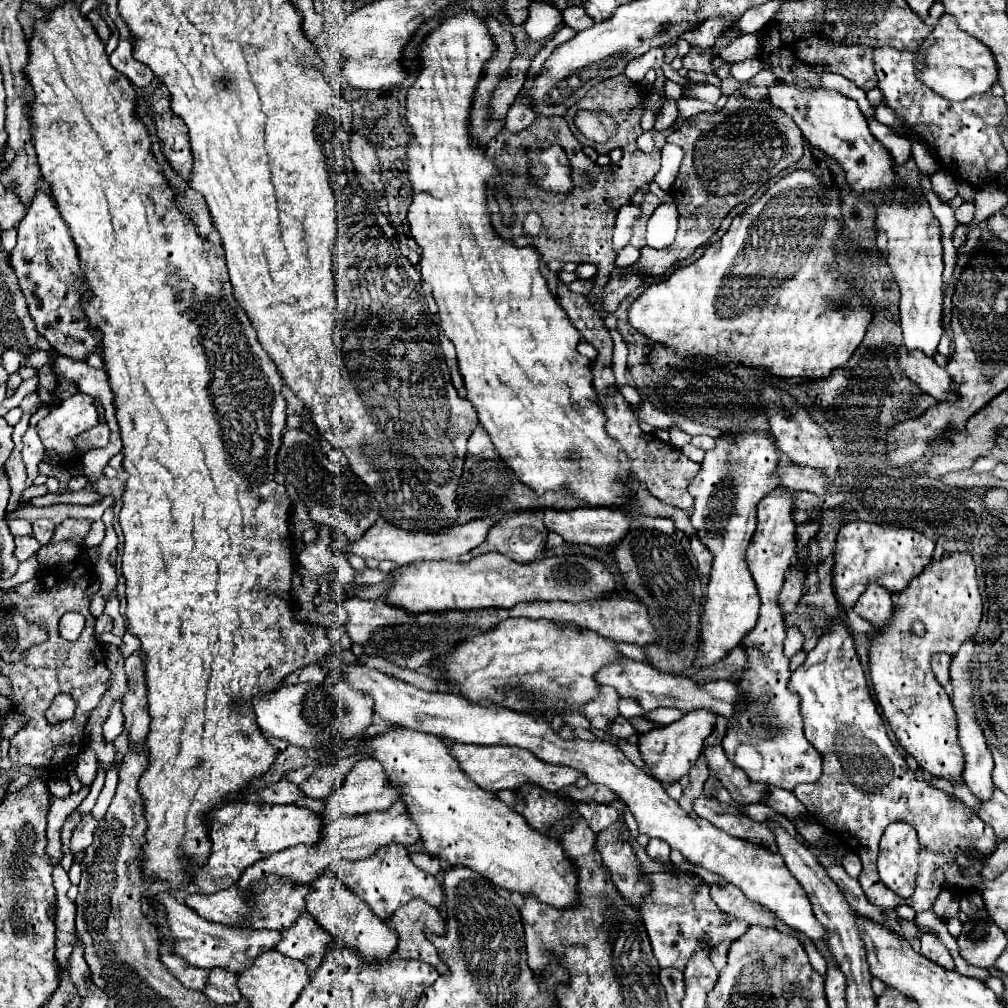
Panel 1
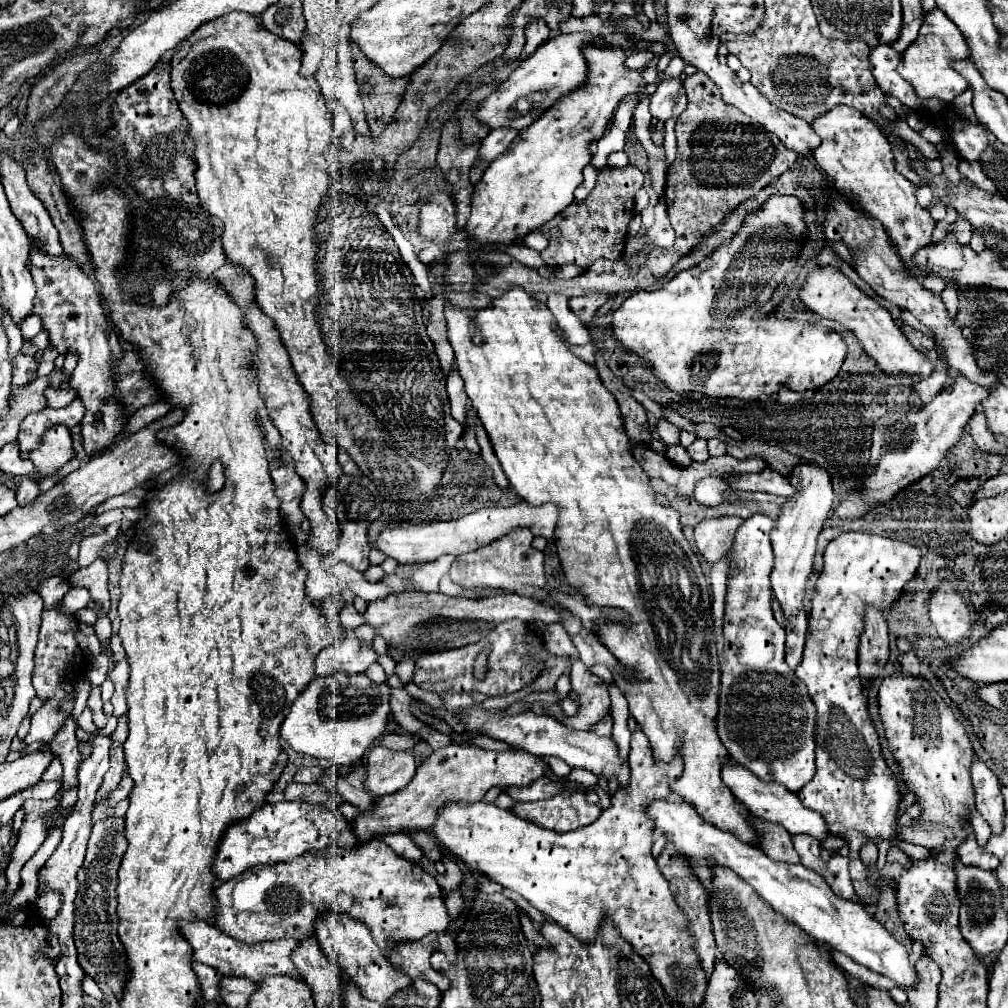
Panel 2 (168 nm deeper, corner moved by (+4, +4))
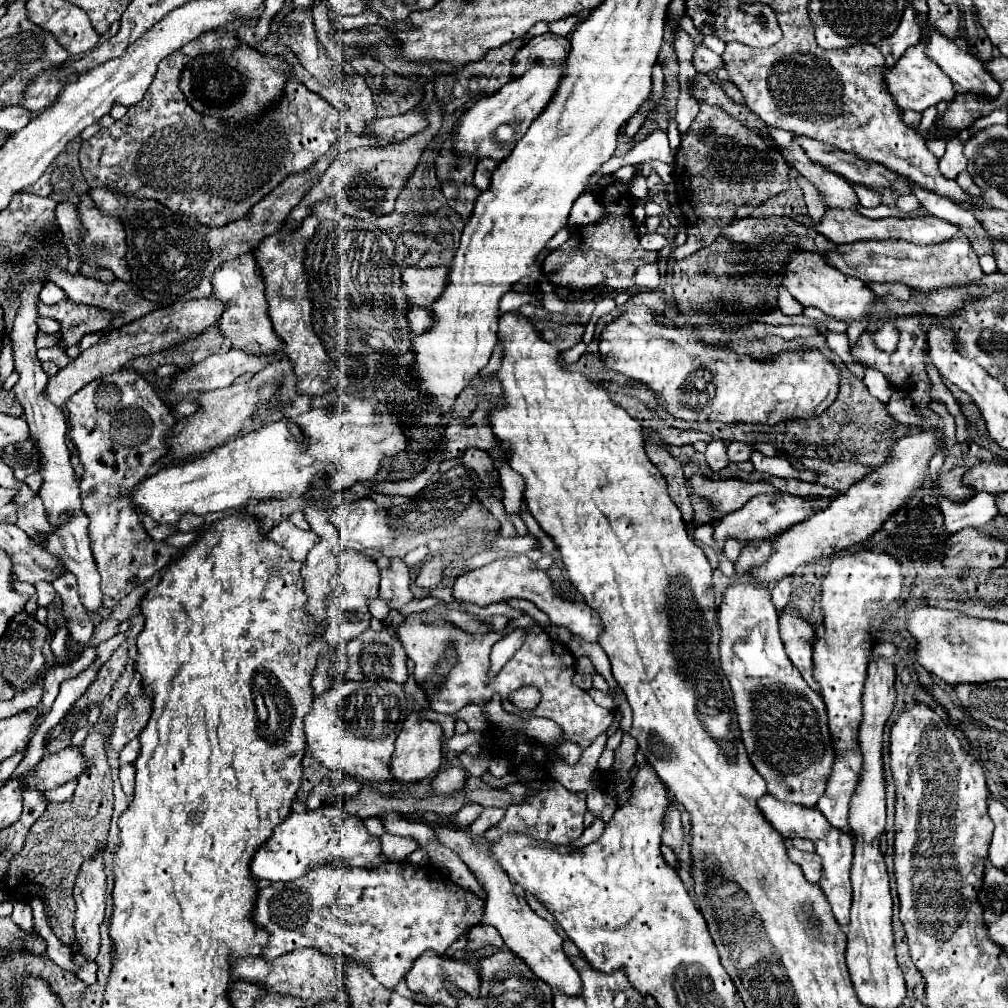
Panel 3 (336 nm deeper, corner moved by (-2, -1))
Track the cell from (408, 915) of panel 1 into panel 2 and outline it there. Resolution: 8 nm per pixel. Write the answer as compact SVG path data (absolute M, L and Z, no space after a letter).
M429 934L425 940L409 942L409 944L403 942L401 946L391 950L389 962L409 978L423 978L429 976L431 972L429 958L437 950L443 952L451 964L455 962L455 950L457 950L455 942L451 936L445 934Z

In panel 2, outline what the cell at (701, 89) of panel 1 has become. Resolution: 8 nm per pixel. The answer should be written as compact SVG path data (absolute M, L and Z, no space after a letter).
M667 80L667 82L659 82L657 92L651 96L651 116L657 122L667 122L671 118L673 106L675 106L675 96L681 88L679 80Z

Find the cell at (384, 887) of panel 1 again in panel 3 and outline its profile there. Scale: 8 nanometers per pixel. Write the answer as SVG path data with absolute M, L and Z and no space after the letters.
M385 861L381 863L379 867L373 867L373 869L367 869L367 867L349 867L349 865L341 865L341 863L327 863L323 867L315 867L315 869L309 869L303 877L295 879L295 881L275 881L267 887L259 887L257 889L257 897L255 897L255 907L253 907L253 923L257 923L259 927L263 927L269 935L269 943L263 947L263 955L267 959L275 959L283 953L289 953L293 949L299 949L299 947L315 947L319 949L321 953L325 955L331 955L331 957L345 957L345 959L355 959L355 961L365 961L371 965L371 971L375 973L375 977L379 979L379 983L399 983L403 979L403 975L411 969L411 963L427 949L433 949L437 953L445 953L459 935L463 935L467 929L471 929L473 925L479 923L479 915L483 911L483 901L471 893L471 891L463 891L459 885L451 883L451 879L437 867L431 867L431 865L425 865L425 867L417 867L417 865L411 865L411 863L393 863L393 861Z

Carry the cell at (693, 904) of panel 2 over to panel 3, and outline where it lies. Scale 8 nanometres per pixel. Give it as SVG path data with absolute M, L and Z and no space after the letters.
M671 805L671 811L667 811L667 819L665 819L663 843L669 845L673 851L677 851L683 845L683 841L685 841L685 833L683 833L679 809L675 805Z

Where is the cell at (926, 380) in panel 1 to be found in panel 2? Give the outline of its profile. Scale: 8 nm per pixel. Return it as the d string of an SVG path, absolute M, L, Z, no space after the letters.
M817 266L803 282L801 290L799 290L799 298L821 318L829 318L835 320L839 324L843 324L849 332L855 334L855 338L859 340L859 344L865 348L865 352L869 356L873 356L877 360L879 366L883 366L883 370L887 370L889 374L897 374L897 372L907 372L911 376L915 376L917 372L923 374L923 378L929 378L929 374L933 372L933 364L911 346L911 342L903 336L903 332L897 328L897 324L893 322L889 310L879 304L877 300L873 300L871 296L867 296L865 292L861 292L843 272L839 272L837 268L831 266Z

